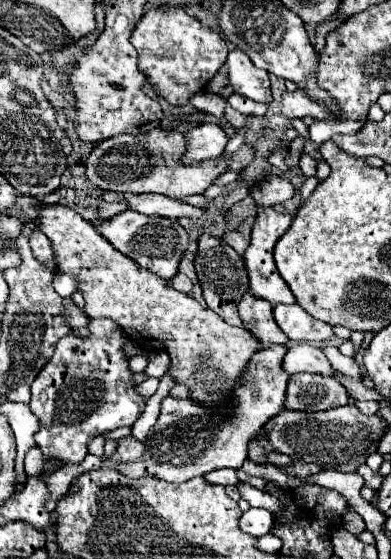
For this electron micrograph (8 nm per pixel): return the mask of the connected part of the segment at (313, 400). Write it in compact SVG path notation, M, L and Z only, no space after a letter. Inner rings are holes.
M295 374L287 386L287 408L317 412L349 404L349 394L339 380L323 374Z

